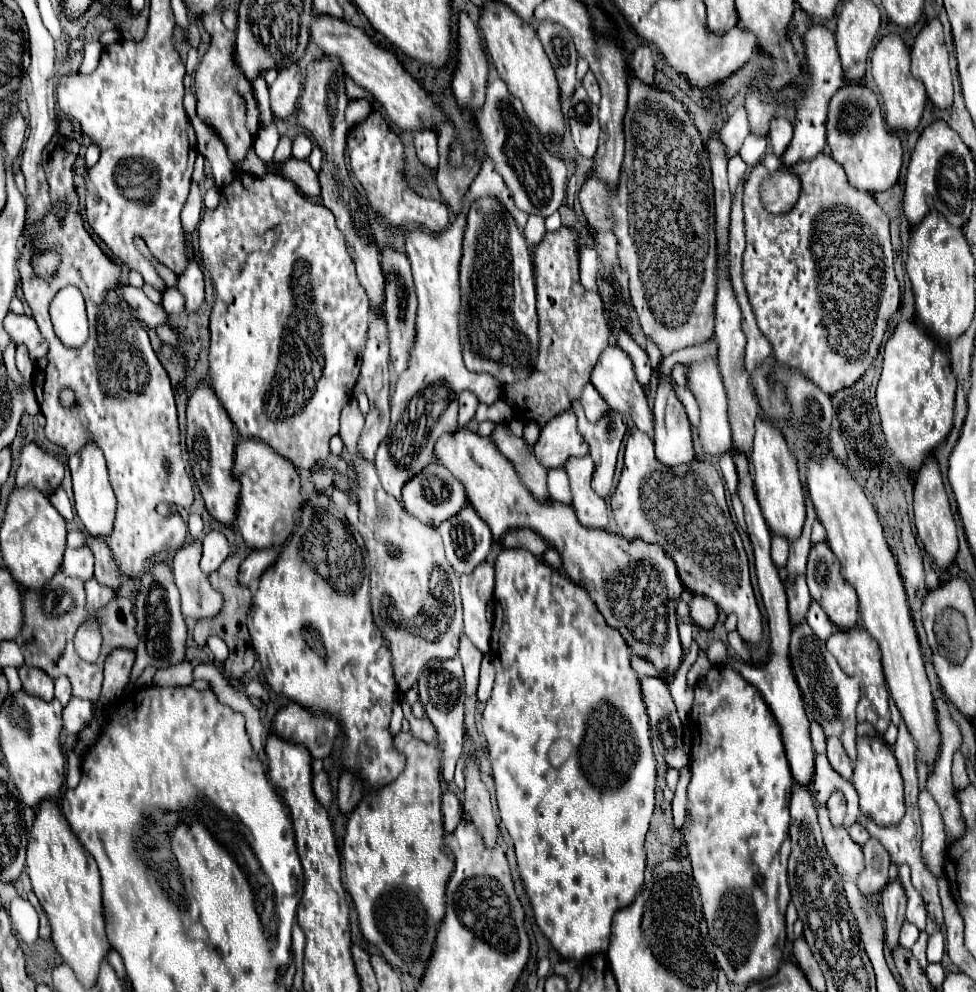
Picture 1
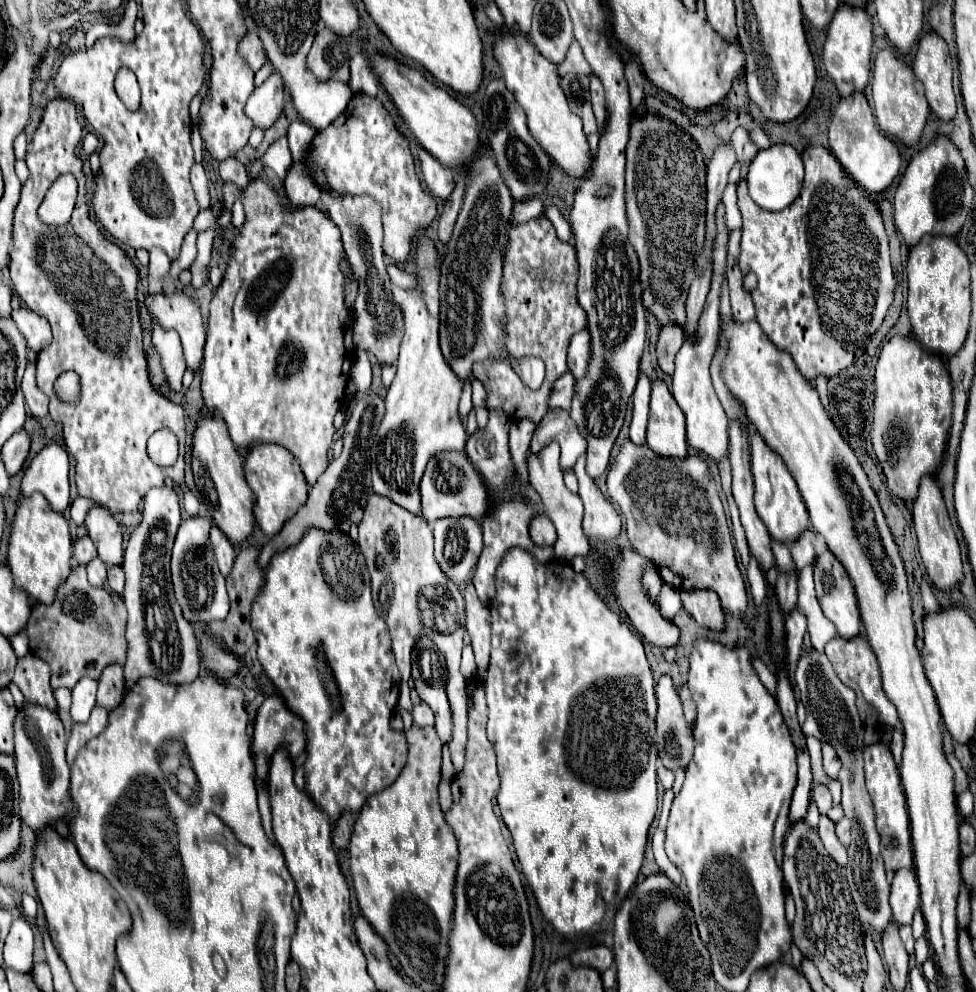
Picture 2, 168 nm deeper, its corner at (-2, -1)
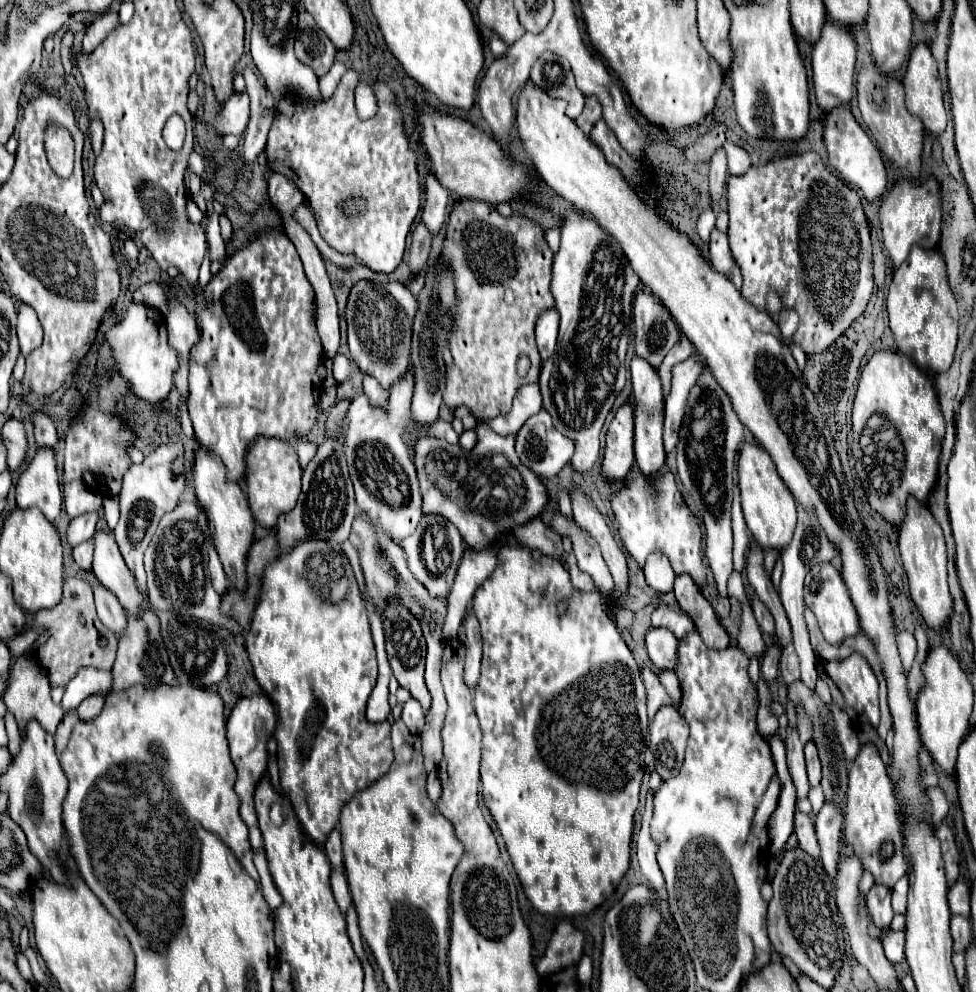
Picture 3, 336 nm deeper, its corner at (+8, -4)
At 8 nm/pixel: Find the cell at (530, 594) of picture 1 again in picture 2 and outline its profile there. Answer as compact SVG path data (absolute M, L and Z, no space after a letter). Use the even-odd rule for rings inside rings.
M513 548L505 554L503 562L495 574L497 594L491 600L491 628L493 628L493 648L489 662L489 680L487 680L487 706L489 706L489 722L487 734L491 744L495 746L497 764L499 764L499 810L503 822L507 824L515 852L521 864L521 870L533 888L537 904L543 916L553 924L553 928L561 936L581 936L587 932L605 932L609 922L615 918L619 904L625 900L629 890L635 886L637 876L641 872L647 832L657 814L657 748L653 742L655 736L655 680L649 668L649 660L645 656L645 648L641 638L631 630L627 620L623 620L617 612L613 612L589 586L583 574L575 574L573 568L563 560L553 560L549 564L541 564L533 554L523 548ZM551 738L547 750L541 750L541 740Z

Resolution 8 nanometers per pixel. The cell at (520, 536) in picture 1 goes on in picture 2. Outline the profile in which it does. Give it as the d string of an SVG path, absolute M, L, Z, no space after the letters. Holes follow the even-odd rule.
M535 516L531 526L529 526L529 534L531 534L531 540L537 544L537 546L555 546L555 526L551 524L551 520L547 516Z

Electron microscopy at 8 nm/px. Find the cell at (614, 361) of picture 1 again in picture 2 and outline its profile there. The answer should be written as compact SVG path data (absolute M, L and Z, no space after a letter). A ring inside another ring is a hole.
M583 330L575 334L569 344L569 368L575 374L575 378L581 378L583 374L587 374L589 356L591 356L591 336L589 332Z

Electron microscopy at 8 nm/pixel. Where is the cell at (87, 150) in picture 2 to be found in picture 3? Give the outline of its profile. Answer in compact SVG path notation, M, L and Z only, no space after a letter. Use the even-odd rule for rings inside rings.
M93 120L89 125L89 134L91 145L95 155L99 155L101 153L101 147L103 144L103 124L100 120Z

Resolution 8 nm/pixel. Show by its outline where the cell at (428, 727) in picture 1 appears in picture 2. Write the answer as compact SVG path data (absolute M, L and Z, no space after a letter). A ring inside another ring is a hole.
M419 704L419 706L413 706L411 710L413 714L413 724L423 728L423 726L433 726L435 724L435 718L433 718L433 712L429 710L427 704Z

